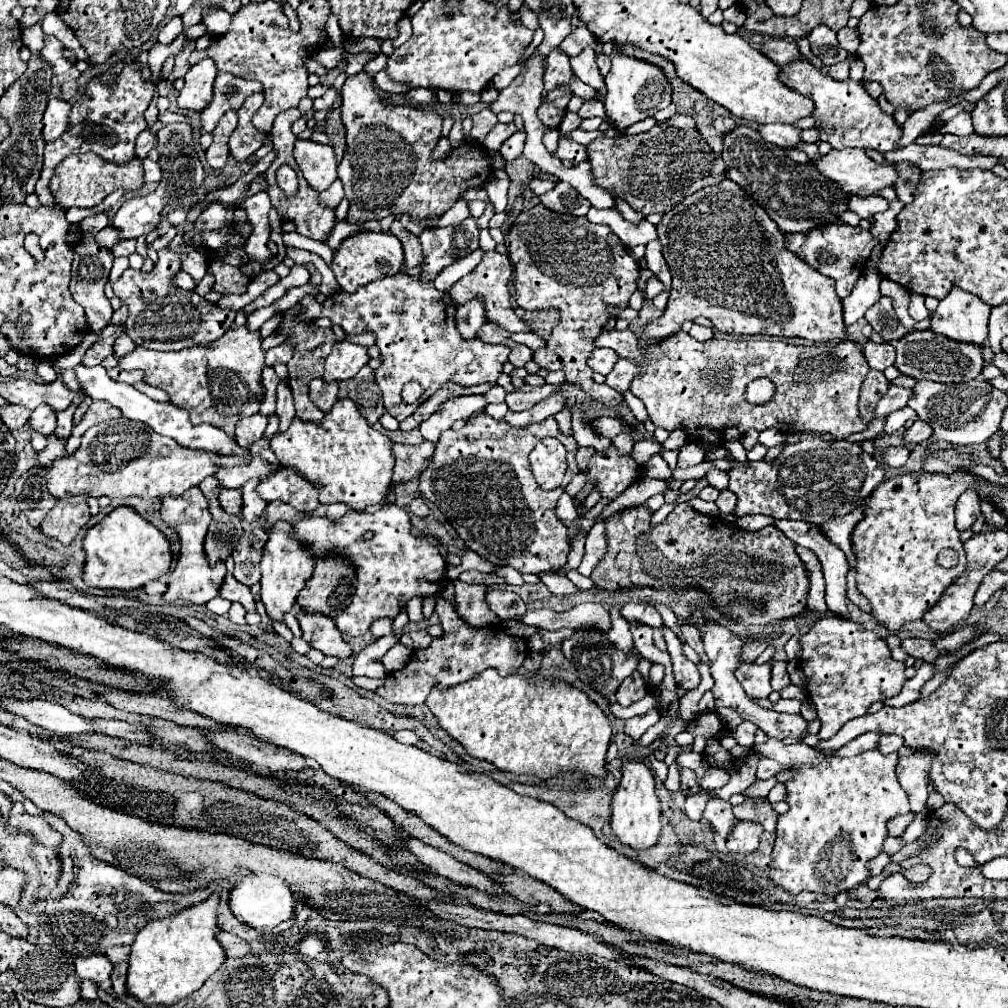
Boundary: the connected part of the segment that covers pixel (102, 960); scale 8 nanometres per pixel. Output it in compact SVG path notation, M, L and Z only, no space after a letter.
M96 953L96 955L90 955L90 957L76 957L74 967L76 967L80 981L90 979L98 985L108 981L110 975L112 975L112 969L114 969L112 961L104 953Z

